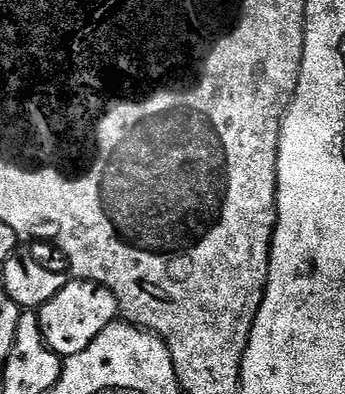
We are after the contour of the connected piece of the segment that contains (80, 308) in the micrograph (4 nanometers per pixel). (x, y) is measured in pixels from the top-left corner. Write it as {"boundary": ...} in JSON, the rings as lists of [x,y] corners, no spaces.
{"boundary":[[[65,281],[64,287],[44,306],[39,307],[40,327],[46,344],[61,359],[67,360],[86,352],[111,322],[117,321],[118,307],[114,292],[97,282]]]}

